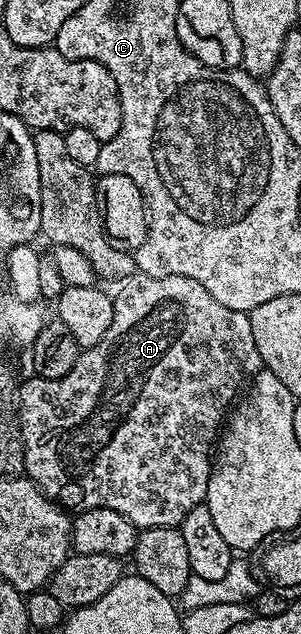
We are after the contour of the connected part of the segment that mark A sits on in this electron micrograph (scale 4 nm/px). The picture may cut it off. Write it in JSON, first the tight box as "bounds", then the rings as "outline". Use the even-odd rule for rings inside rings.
{"bounds":[16,273,263,529],"outline":[[[135,273],[129,279],[121,280],[119,287],[122,288],[114,295],[112,325],[108,329],[108,333],[104,333],[104,337],[100,337],[100,341],[96,345],[85,348],[79,354],[76,365],[72,365],[70,372],[59,379],[30,377],[27,383],[25,380],[19,386],[16,392],[16,418],[24,445],[24,465],[26,466],[24,475],[63,509],[74,507],[75,512],[97,507],[116,509],[116,513],[128,517],[128,521],[132,521],[139,529],[148,527],[181,528],[184,517],[188,517],[188,513],[192,513],[192,509],[203,506],[210,480],[212,448],[219,438],[220,428],[228,415],[228,408],[239,398],[244,384],[263,370],[262,358],[256,349],[256,341],[252,341],[252,325],[249,314],[220,305],[220,301],[216,301],[216,297],[212,297],[212,293],[208,293],[208,289],[204,289],[204,285],[200,285],[188,277],[179,275],[148,277],[141,273]]]}

